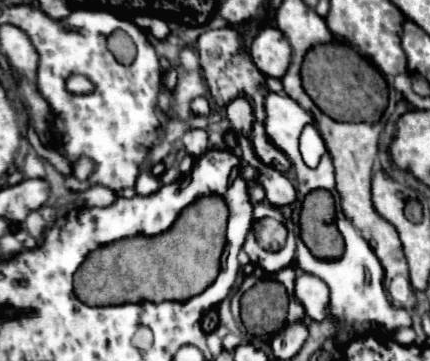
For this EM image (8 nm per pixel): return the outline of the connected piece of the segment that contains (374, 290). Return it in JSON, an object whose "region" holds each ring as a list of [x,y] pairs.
{"region":[[[355,236],[355,240],[347,240],[347,250],[341,260],[319,260],[309,250],[297,250],[293,266],[321,278],[329,286],[329,310],[333,320],[343,324],[375,322],[389,332],[395,332],[403,326],[411,326],[411,314],[389,304],[383,288],[383,268],[375,258],[371,246],[361,236]]]}

